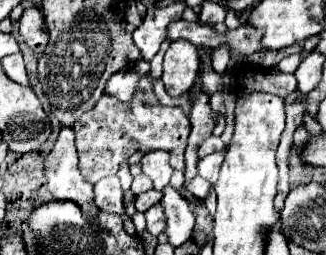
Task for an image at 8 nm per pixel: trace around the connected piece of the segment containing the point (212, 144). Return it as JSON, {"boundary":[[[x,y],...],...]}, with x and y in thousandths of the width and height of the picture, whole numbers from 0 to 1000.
{"boundary":[[[638,537],[620,569],[613,569],[613,584],[607,584],[607,616],[620,624],[620,616],[632,616],[632,608],[644,608],[644,600],[656,600],[656,592],[687,592],[693,576],[687,576],[687,561],[681,561],[681,545],[675,537]]]}

